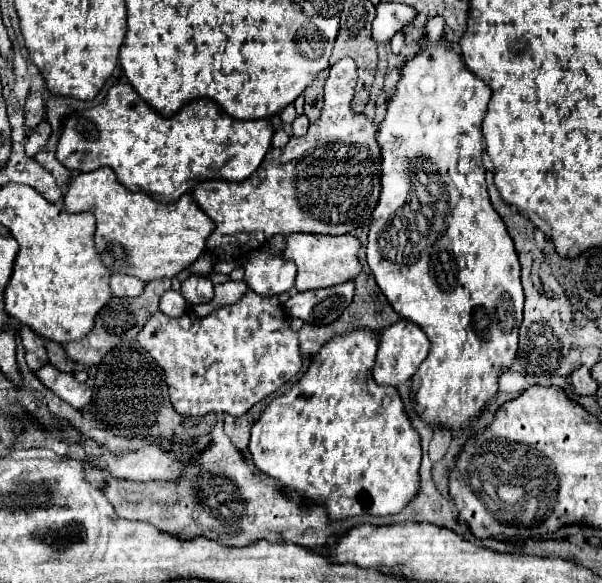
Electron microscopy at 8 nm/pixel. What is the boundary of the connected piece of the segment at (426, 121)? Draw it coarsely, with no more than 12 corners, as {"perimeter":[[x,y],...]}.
{"perimeter":[[426,25],[380,125],[368,265],[460,431],[518,351],[490,87]]}

